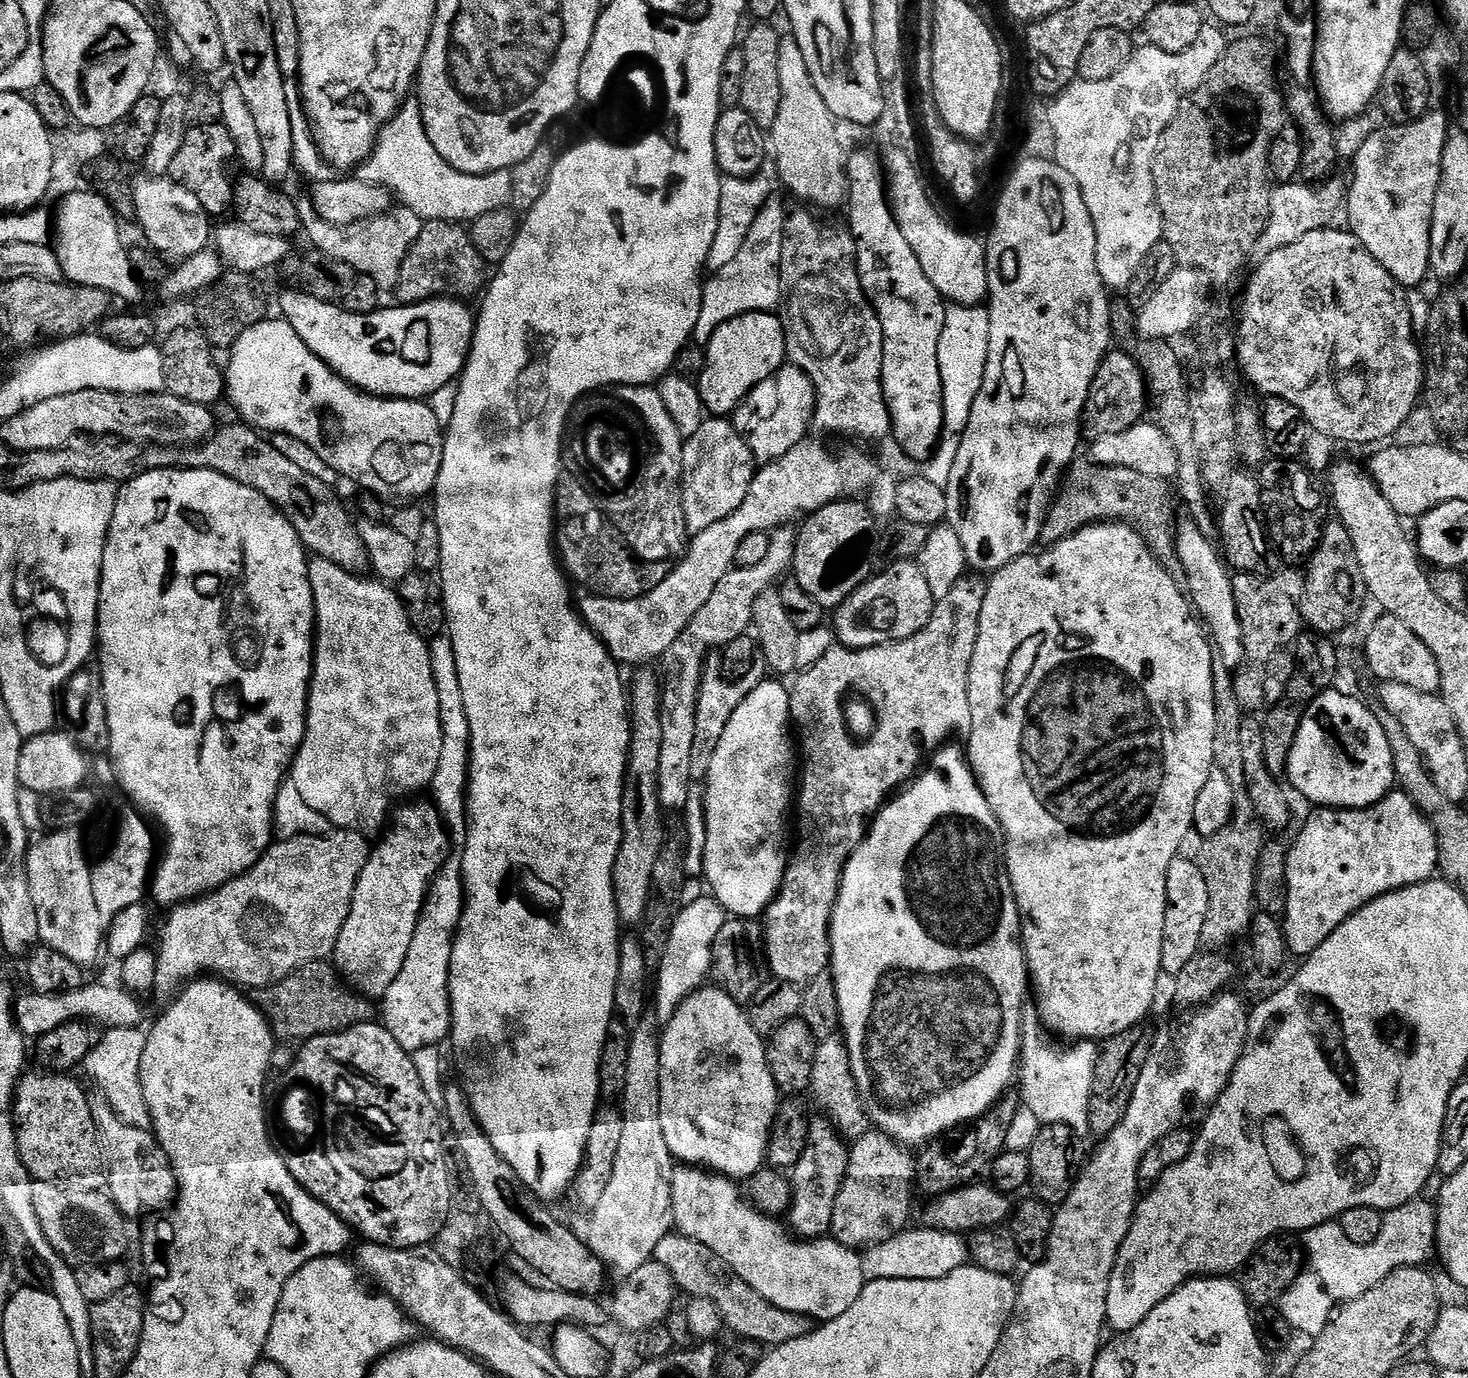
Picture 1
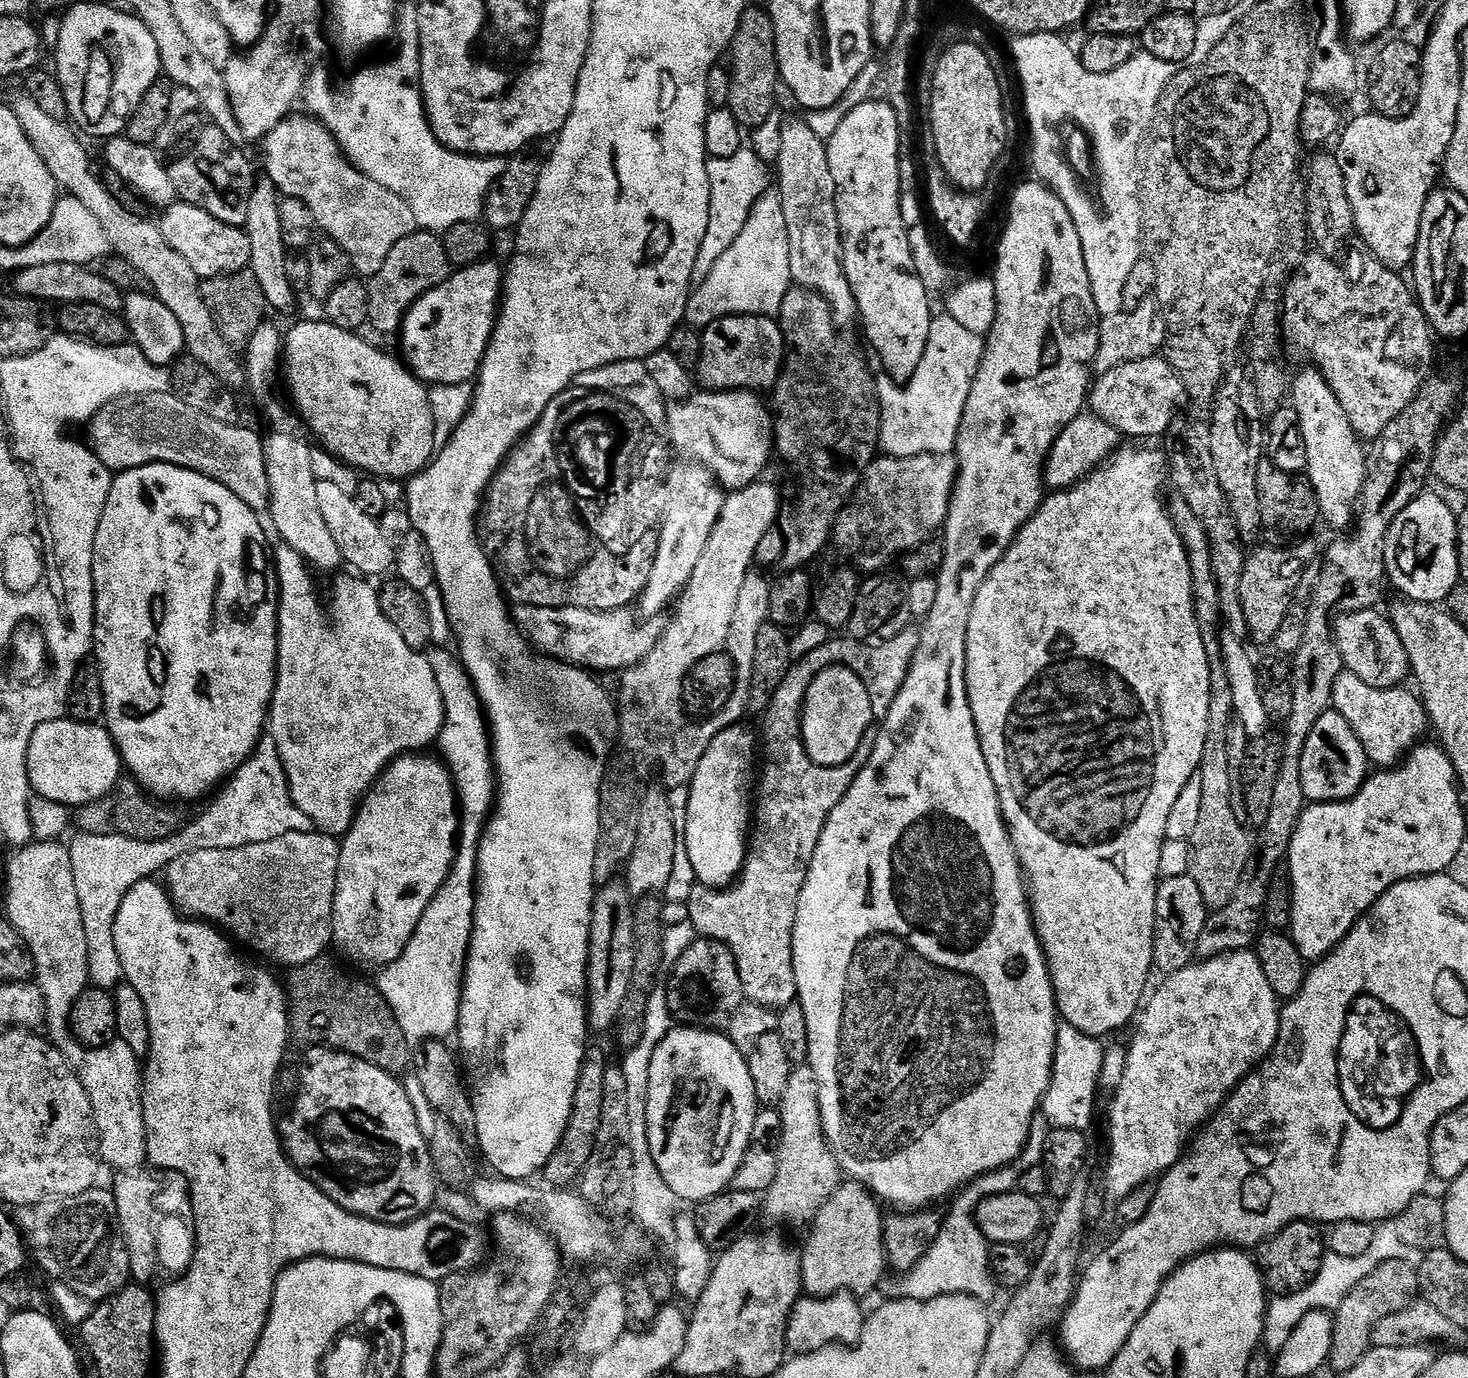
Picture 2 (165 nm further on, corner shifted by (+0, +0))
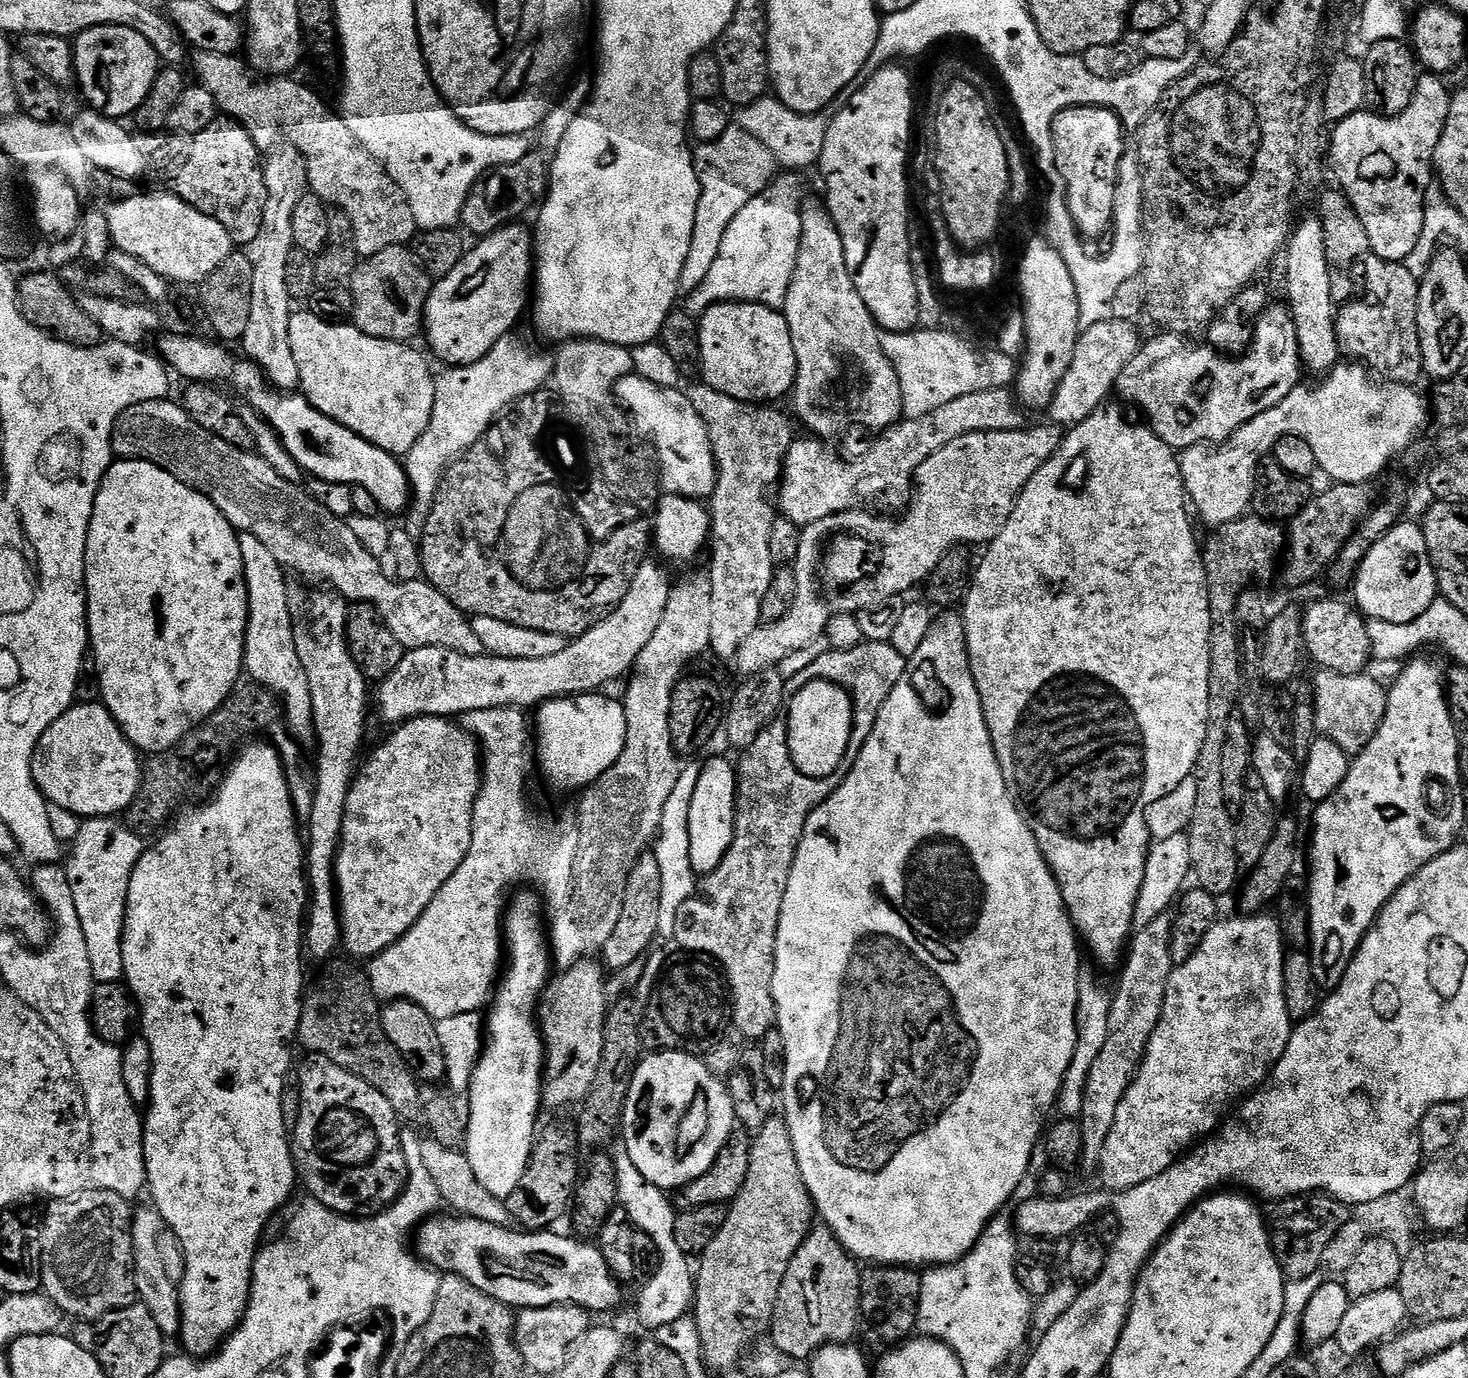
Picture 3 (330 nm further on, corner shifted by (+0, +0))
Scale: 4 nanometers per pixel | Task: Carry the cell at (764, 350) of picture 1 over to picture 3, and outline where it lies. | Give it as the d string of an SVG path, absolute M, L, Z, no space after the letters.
M725 302L722 304L711 304L703 312L698 320L700 326L700 366L699 371L704 372L702 376L703 383L708 384L714 390L721 391L722 394L729 395L730 398L741 400L748 404L763 405L765 402L778 402L789 395L792 391L792 383L796 381L796 359L794 358L794 346L790 342L790 330L784 317L783 311L769 308L766 304L746 304L743 302Z

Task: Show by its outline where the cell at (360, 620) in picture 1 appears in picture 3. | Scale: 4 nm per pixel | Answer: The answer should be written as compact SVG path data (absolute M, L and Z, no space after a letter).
M244 534L240 536L240 545L242 546L242 562L244 563L244 577L246 578L246 590L248 591L248 625L246 626L246 642L244 643L244 666L249 676L255 683L266 686L271 692L278 697L284 706L283 719L286 721L286 727L293 736L297 738L311 737L314 732L312 722L312 703L310 702L310 682L306 682L306 670L302 670L302 661L298 658L298 650L294 650L294 634L292 633L292 615L288 609L288 589L289 581L284 581L286 577L285 569L281 568L279 562L274 558L274 554L270 554L270 550L266 550L266 546L262 546L262 542L258 542L258 538Z

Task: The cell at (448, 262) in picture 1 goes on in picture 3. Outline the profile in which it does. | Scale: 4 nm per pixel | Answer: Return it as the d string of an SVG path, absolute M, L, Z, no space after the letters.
M402 244L386 246L386 250L378 250L378 254L361 259L359 263L357 263L355 270L352 271L350 277L350 287L352 289L351 319L354 321L358 330L362 330L374 338L382 338L383 340L399 340L401 342L415 341L415 336L417 335L419 337L422 332L422 325L424 323L424 308L428 304L428 295L432 292L433 283L433 277L428 275L428 271L425 270L424 267L420 264L419 260L416 259L416 253L412 251L411 247Z

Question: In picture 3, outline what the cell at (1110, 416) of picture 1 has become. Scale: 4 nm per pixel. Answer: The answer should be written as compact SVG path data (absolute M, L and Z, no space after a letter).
M1284 306L1265 308L1256 322L1252 343L1243 354L1235 358L1228 354L1221 354L1215 348L1205 346L1203 343L1202 345L1187 344L1184 341L1187 339L1179 332L1161 331L1156 335L1160 336L1154 337L1153 340L1145 339L1141 343L1136 357L1129 362L1126 370L1122 370L1122 374L1118 374L1115 391L1118 396L1120 392L1119 399L1125 405L1133 404L1134 407L1140 408L1141 414L1145 416L1143 419L1147 427L1173 450L1183 450L1195 444L1212 446L1230 438L1230 434L1234 434L1246 422L1250 422L1250 418L1282 402L1282 398L1286 398L1286 394L1290 394L1290 390L1294 390L1302 380L1300 347L1294 330L1292 313Z

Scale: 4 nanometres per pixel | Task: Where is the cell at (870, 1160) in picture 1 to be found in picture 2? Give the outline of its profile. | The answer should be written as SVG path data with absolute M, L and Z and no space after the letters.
M844 1182L834 1194L830 1194L810 1225L812 1233L808 1241L802 1244L802 1282L809 1297L823 1298L851 1292L857 1298L864 1298L867 1292L879 1286L886 1273L885 1215L881 1201L862 1184Z

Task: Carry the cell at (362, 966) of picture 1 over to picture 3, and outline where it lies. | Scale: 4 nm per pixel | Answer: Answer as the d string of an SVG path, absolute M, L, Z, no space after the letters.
M415 716L413 720L403 721L393 732L396 733L368 761L366 761L367 759L363 761L362 767L353 779L352 788L348 791L346 798L340 853L336 856L336 887L338 889L342 948L352 956L364 956L363 958L371 958L386 951L394 942L398 942L398 938L407 934L410 926L414 926L414 922L418 922L418 918L422 918L422 914L430 906L434 894L438 894L438 890L442 890L442 886L450 878L450 874L454 874L454 870L458 870L458 866L462 866L462 858L466 858L466 850L470 850L474 802L476 795L480 792L482 753L476 737L465 730L463 723L447 716Z

